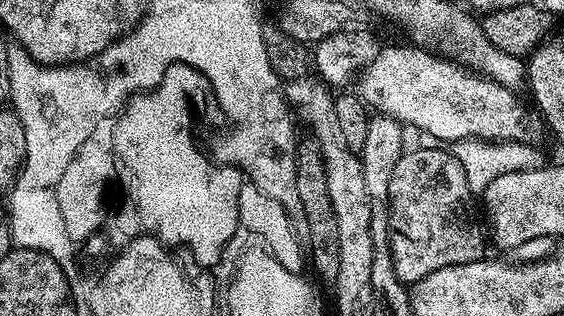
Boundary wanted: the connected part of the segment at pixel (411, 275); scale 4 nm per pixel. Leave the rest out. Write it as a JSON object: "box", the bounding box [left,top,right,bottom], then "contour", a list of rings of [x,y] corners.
{"box":[387,148,487,287],"contour":[[[410,148],[402,153],[399,163],[395,163],[391,171],[387,206],[389,257],[393,261],[395,275],[409,287],[419,279],[431,275],[431,271],[439,271],[443,267],[455,267],[463,263],[475,263],[486,256],[487,233],[483,228],[478,206],[477,209],[473,206],[473,189],[469,186],[470,174],[462,167],[456,156],[453,158],[445,150],[448,148],[437,148],[441,149]]]}

